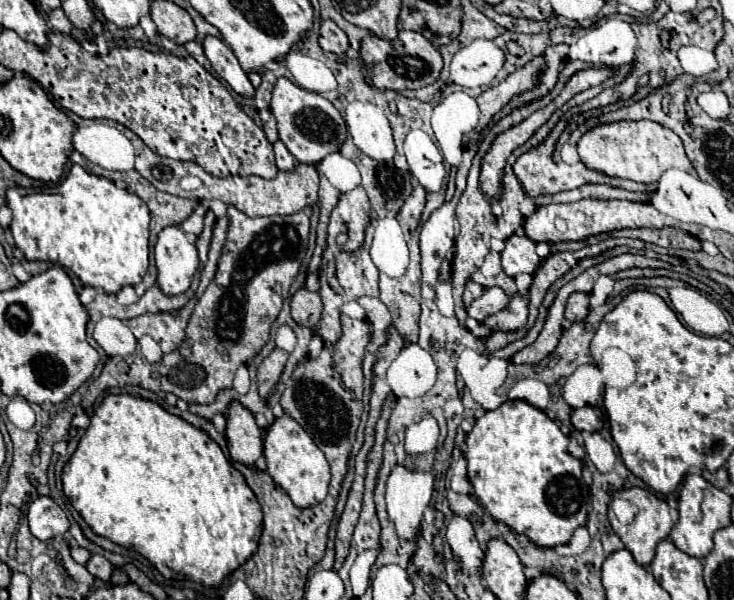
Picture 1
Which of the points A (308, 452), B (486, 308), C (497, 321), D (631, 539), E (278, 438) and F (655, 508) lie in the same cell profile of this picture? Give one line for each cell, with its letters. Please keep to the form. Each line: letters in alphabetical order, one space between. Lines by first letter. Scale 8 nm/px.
A E
B
C
D F

